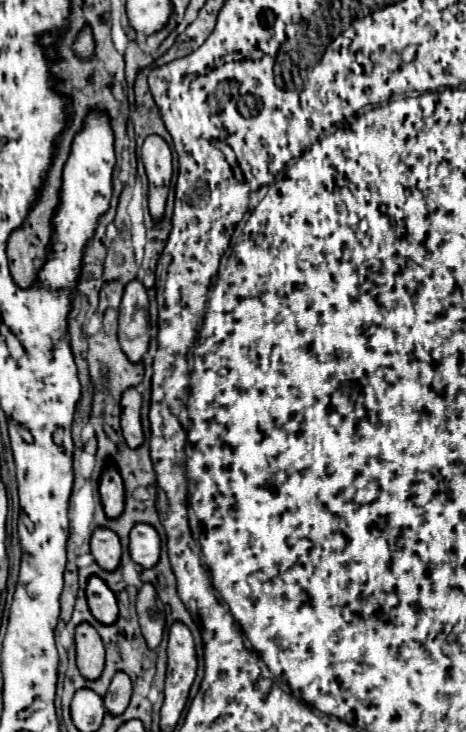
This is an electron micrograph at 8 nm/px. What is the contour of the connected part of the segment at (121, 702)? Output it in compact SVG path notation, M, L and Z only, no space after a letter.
M118 671L108 687L108 693L104 695L104 705L106 711L112 715L120 715L124 713L124 709L130 703L130 695L132 695L132 683L130 677L124 671Z

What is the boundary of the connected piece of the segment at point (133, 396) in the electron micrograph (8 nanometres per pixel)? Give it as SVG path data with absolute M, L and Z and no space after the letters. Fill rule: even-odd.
M136 387L126 389L120 405L122 405L122 415L120 415L122 435L124 435L126 443L128 443L128 447L134 449L134 447L138 447L142 443L142 425L140 425L142 395L138 393Z

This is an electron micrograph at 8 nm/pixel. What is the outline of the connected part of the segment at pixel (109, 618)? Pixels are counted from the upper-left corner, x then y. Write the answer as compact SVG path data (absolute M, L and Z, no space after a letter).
M92 575L88 579L88 585L86 585L86 599L88 599L88 605L90 605L90 611L92 615L100 621L100 623L114 623L116 617L118 617L118 605L116 605L116 597L114 593L108 589L108 585Z

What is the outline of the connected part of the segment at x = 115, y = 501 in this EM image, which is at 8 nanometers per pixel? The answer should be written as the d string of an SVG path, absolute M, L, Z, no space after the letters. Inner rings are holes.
M108 463L102 469L100 497L102 497L104 511L110 519L114 519L122 513L122 509L124 509L124 483L122 483L118 469L112 463Z

